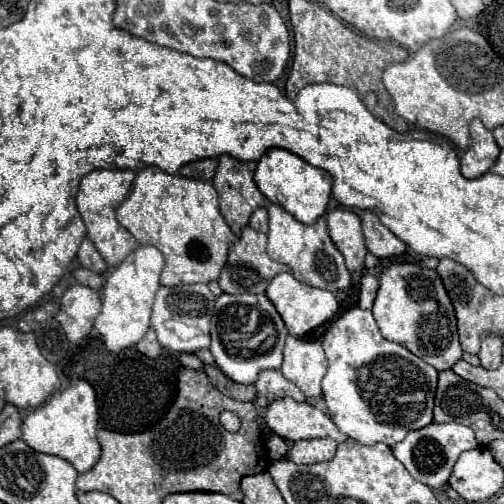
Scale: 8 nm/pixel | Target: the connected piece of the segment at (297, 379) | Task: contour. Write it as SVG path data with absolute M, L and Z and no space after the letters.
M289 335L286 338L286 346L284 346L284 362L282 362L282 374L292 380L300 390L302 394L306 396L306 402L309 399L316 399L322 397L324 403L326 404L322 388L320 388L320 382L326 374L326 356L324 356L324 348L322 350L323 336L312 340L302 340L300 337Z

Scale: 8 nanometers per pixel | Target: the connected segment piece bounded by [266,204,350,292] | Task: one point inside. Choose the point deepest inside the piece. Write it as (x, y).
(308, 249)

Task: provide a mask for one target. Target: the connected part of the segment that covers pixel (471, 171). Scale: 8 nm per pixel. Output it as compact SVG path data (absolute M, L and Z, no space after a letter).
M472 120L470 124L470 136L472 136L472 146L464 152L460 158L462 174L466 178L478 178L488 172L488 168L496 162L500 148L488 128L480 120Z

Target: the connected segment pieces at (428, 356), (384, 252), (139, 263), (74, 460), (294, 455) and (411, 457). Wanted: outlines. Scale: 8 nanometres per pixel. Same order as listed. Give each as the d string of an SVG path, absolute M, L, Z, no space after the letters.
M412 262L390 264L380 274L380 288L372 312L384 338L406 346L438 372L450 370L462 358L454 306L436 270Z
M365 211L361 217L362 232L366 240L366 248L370 254L376 258L390 258L406 252L406 244L396 238L380 220L374 212Z
M140 246L108 274L106 284L102 288L102 296L104 296L102 312L94 320L94 328L104 336L104 344L110 352L120 352L124 348L136 346L146 336L152 322L154 296L160 288L162 268L164 268L162 252L156 246Z
M80 380L78 386L70 386L62 392L52 394L42 406L32 410L22 422L24 442L32 450L60 456L68 460L78 472L90 470L100 458L96 428L98 428L96 394L94 394L94 388L86 380Z
M312 438L298 440L290 448L290 460L296 464L316 464L328 462L336 454L336 442L332 438Z
M432 422L426 428L412 430L402 442L392 446L392 452L418 482L422 482L430 488L442 488L450 478L456 458L462 452L472 450L472 448L478 448L478 442L474 438L474 432L468 426L462 426L456 422L450 422L450 424Z

